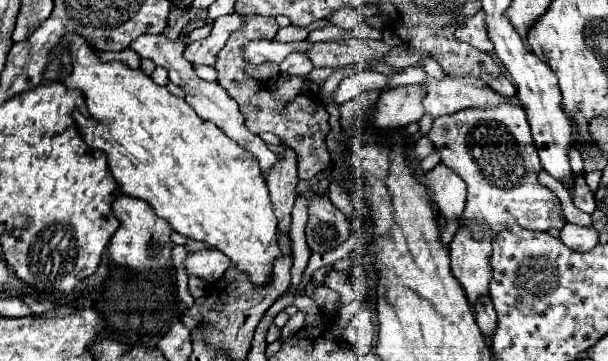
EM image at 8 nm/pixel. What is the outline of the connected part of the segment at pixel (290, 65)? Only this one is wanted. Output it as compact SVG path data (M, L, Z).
M289 54L289 58L285 58L279 64L279 74L283 78L289 78L289 76L305 78L311 70L313 70L313 64L309 62L307 54Z

